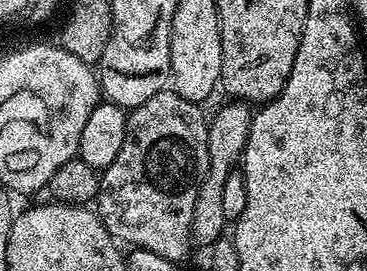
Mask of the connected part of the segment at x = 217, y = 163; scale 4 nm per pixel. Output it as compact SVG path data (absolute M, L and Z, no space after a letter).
M227 102L208 120L208 175L205 176L198 198L194 202L192 215L192 239L197 245L207 246L225 235L224 227L229 223L222 211L222 193L229 175L241 163L248 131L252 125L253 109L244 102Z

